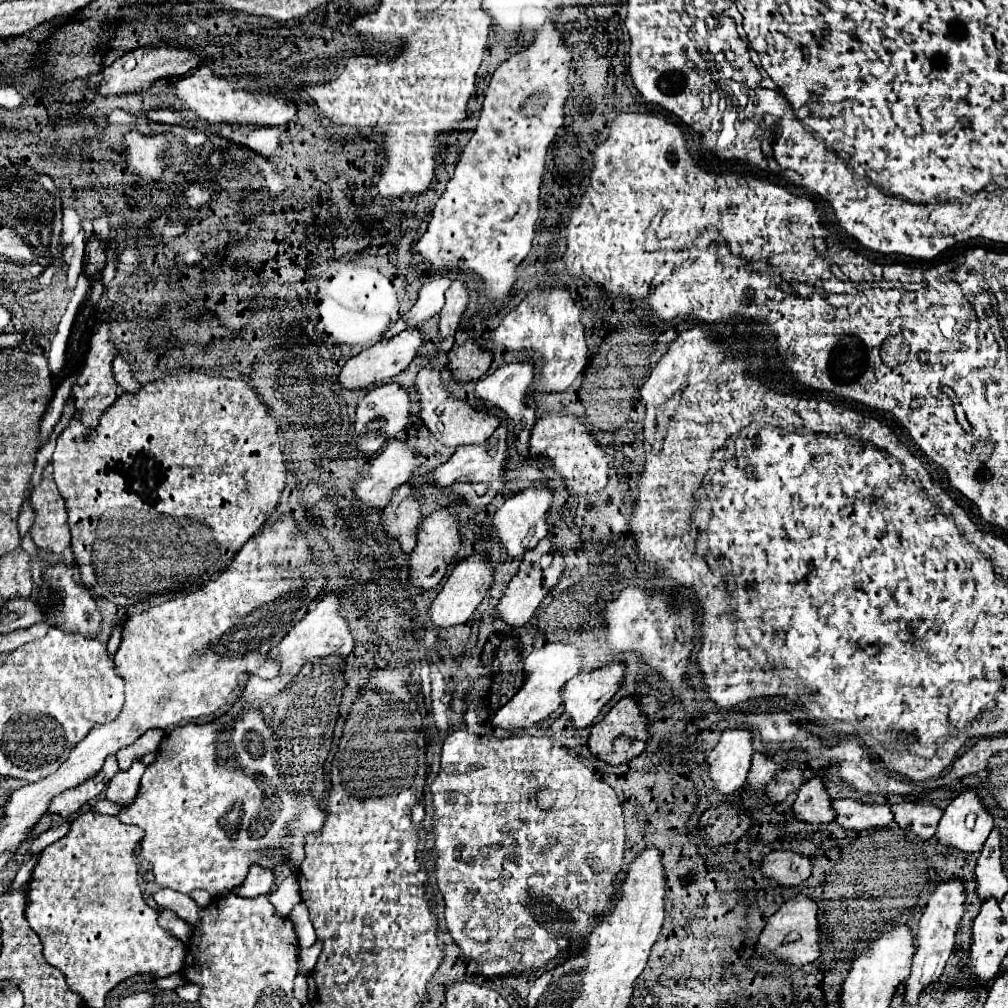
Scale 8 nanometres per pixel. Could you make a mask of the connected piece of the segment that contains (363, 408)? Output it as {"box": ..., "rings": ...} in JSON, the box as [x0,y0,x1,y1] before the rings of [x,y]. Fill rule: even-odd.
{"box":[357,384,409,454],"rings":[[[383,384],[379,388],[373,388],[357,406],[357,422],[361,426],[361,450],[365,454],[373,454],[381,450],[381,446],[395,438],[401,430],[409,424],[409,392],[401,388],[399,384]]]}

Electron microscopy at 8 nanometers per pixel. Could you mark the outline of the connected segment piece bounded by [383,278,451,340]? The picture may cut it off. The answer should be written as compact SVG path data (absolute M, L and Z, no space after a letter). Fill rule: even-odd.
M433 278L431 282L427 282L419 290L419 298L417 298L415 306L383 338L387 340L391 336L395 336L397 332L407 330L411 326L419 326L421 322L435 316L445 304L445 292L447 292L449 286L451 286L451 278Z

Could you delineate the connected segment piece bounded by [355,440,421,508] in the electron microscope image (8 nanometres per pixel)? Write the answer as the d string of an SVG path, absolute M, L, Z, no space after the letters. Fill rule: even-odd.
M393 440L371 462L369 476L355 484L357 498L365 502L365 508L383 508L401 484L405 484L421 466L417 448Z

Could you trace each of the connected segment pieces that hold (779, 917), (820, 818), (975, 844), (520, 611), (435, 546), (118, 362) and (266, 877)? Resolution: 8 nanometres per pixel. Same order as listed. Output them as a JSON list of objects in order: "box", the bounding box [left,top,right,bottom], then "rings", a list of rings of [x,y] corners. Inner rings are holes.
[{"box":[759,894,821,968],"rings":[[[797,894],[795,898],[787,900],[777,914],[773,914],[761,934],[759,952],[767,952],[769,960],[785,960],[797,968],[817,960],[821,956],[821,928],[819,928],[819,918],[817,918],[817,900],[811,896]]]},{"box":[793,768,835,824],"rings":[[[821,768],[813,778],[809,778],[801,788],[799,796],[793,804],[793,812],[799,820],[809,822],[809,824],[827,824],[835,820],[835,810],[831,808],[833,798],[829,796],[825,788],[825,770]]]},{"box":[935,788,993,852],"rings":[[[969,788],[947,806],[935,836],[945,846],[953,846],[963,852],[979,852],[991,830],[993,816],[983,806],[979,792]],[[971,814],[975,814],[973,826],[967,824]]]},{"box":[497,538,565,626],"rings":[[[543,538],[537,548],[529,550],[523,560],[521,560],[521,568],[517,572],[517,576],[513,576],[513,580],[509,582],[499,606],[497,606],[497,612],[503,616],[503,620],[507,624],[513,624],[513,626],[523,626],[529,622],[529,618],[535,614],[537,606],[543,602],[543,598],[551,592],[553,586],[557,586],[559,578],[563,576],[565,572],[565,560],[561,554],[557,554],[549,564],[545,562],[545,556],[549,554],[549,550],[553,550],[553,542],[551,538]]]},{"box":[411,504,461,588],"rings":[[[451,504],[447,508],[441,508],[437,512],[433,512],[431,516],[423,518],[421,528],[419,528],[419,544],[415,546],[415,552],[411,552],[411,584],[419,586],[419,588],[433,588],[441,582],[441,578],[445,576],[445,570],[449,564],[453,564],[457,560],[457,554],[461,550],[461,530],[459,530],[459,518],[455,512],[457,504]]]},{"box":[113,356,139,392],"rings":[[[123,356],[115,358],[115,362],[113,362],[113,376],[115,376],[115,380],[117,380],[121,390],[127,390],[127,392],[139,390],[139,382],[133,378],[131,368],[129,368],[129,364],[127,364],[127,360]]]},{"box":[235,864,275,898],"rings":[[[253,864],[249,868],[249,874],[247,874],[245,882],[241,886],[237,886],[235,890],[245,898],[253,898],[253,896],[259,896],[259,894],[269,894],[271,886],[273,886],[273,880],[275,880],[273,870],[263,868],[259,864]]]}]

